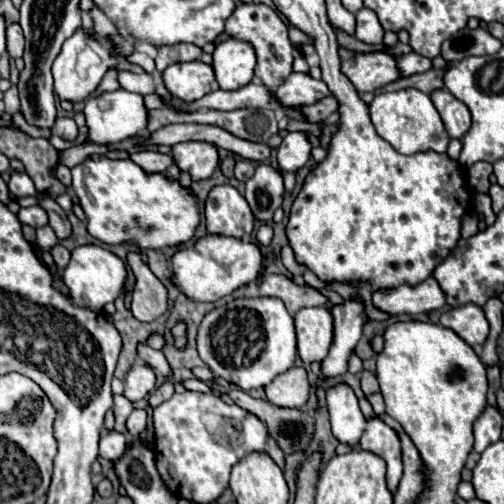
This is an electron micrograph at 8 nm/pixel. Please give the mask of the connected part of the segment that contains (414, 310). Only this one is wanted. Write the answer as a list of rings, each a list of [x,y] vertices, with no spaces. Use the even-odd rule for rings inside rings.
[[[428,277],[424,283],[418,283],[416,287],[400,285],[400,287],[394,287],[394,289],[376,289],[376,291],[372,291],[372,305],[378,311],[384,311],[388,315],[428,313],[428,311],[434,311],[434,309],[442,309],[444,303],[446,303],[444,301],[444,293],[442,293],[440,285],[436,283],[436,279],[432,279],[432,277]]]

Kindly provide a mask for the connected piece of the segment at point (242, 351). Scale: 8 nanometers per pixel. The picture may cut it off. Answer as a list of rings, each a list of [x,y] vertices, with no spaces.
[[[240,297],[212,309],[198,327],[196,347],[214,375],[244,391],[266,387],[276,375],[288,371],[298,357],[294,319],[282,299],[272,297]]]

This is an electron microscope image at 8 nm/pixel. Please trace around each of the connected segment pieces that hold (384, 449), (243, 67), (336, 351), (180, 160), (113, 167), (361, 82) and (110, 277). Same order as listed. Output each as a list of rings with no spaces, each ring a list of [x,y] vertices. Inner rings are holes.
[[[374,415],[368,419],[368,427],[360,437],[360,447],[380,455],[386,461],[386,465],[388,465],[388,473],[386,473],[388,489],[396,491],[398,481],[402,477],[402,457],[400,457],[398,433],[392,427],[388,427],[378,415]]]
[[[230,37],[216,45],[212,57],[212,67],[216,71],[216,81],[220,89],[240,89],[252,81],[256,51],[248,41]]]
[[[344,299],[334,307],[334,343],[328,357],[322,361],[322,377],[336,377],[346,373],[346,361],[354,351],[368,315],[364,307],[358,307],[358,299]]]
[[[188,141],[172,147],[172,157],[182,171],[188,171],[194,181],[208,179],[220,165],[218,149],[212,143]]]
[[[86,159],[84,163],[76,165],[72,169],[74,179],[72,179],[72,189],[80,199],[80,207],[86,213],[86,229],[88,233],[106,243],[106,245],[124,245],[130,243],[138,247],[140,251],[148,253],[150,249],[166,249],[166,247],[178,247],[182,243],[188,243],[198,225],[200,225],[200,207],[198,199],[192,193],[192,189],[182,187],[180,181],[168,179],[164,173],[146,173],[140,165],[136,165],[132,159]]]
[[[356,53],[352,59],[342,61],[342,73],[352,81],[358,93],[372,93],[400,79],[394,57],[386,53]]]
[[[82,245],[72,251],[72,259],[68,267],[64,269],[62,279],[70,289],[72,303],[80,307],[88,307],[92,311],[100,311],[106,303],[116,301],[116,297],[124,295],[126,281],[128,281],[128,269],[126,269],[126,263],[112,251],[98,247],[98,245]]]

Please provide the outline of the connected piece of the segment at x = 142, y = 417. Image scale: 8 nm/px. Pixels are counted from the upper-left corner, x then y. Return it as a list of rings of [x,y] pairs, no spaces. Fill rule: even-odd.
[[[134,409],[132,415],[126,421],[126,431],[128,431],[130,437],[136,437],[144,429],[144,425],[146,425],[146,411]]]

